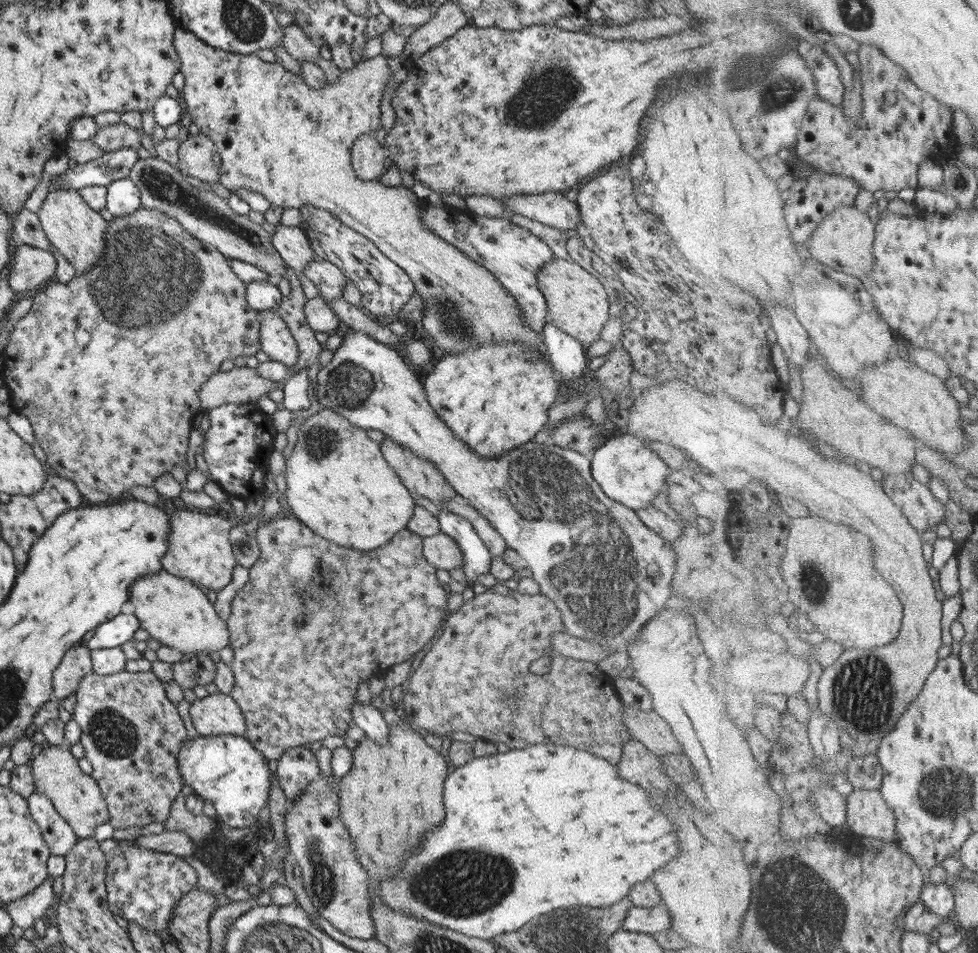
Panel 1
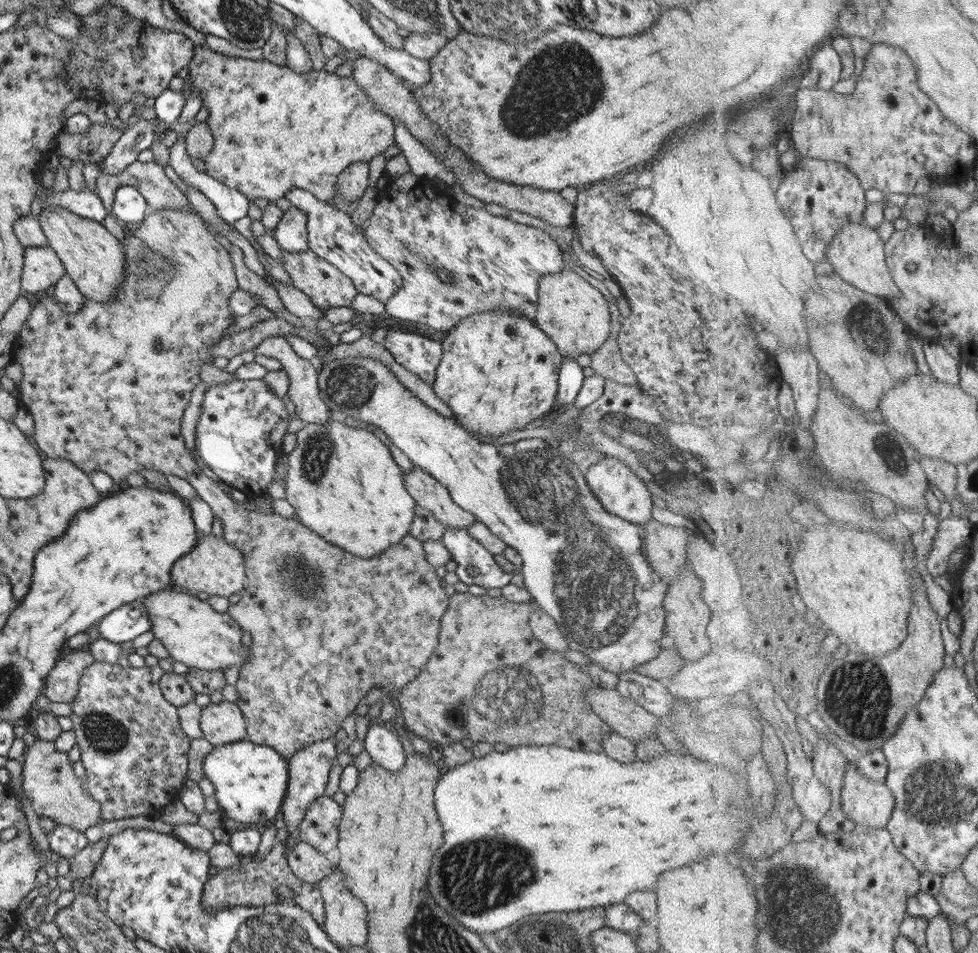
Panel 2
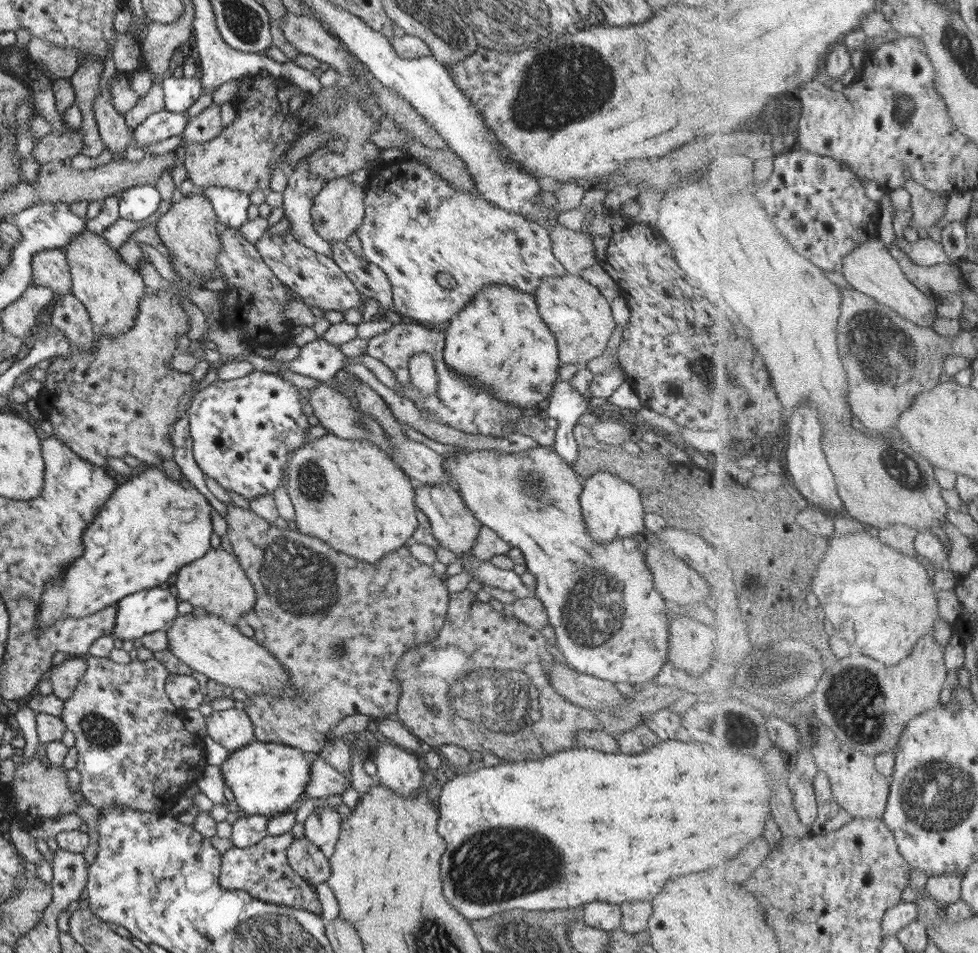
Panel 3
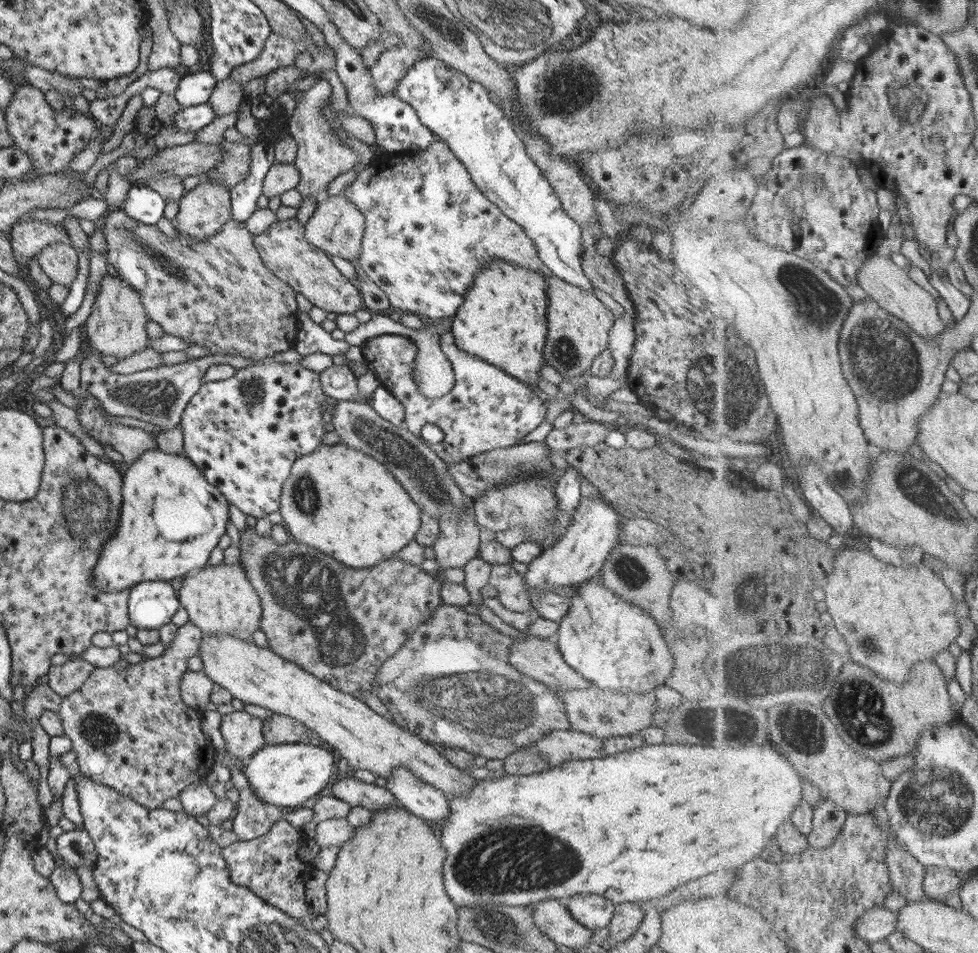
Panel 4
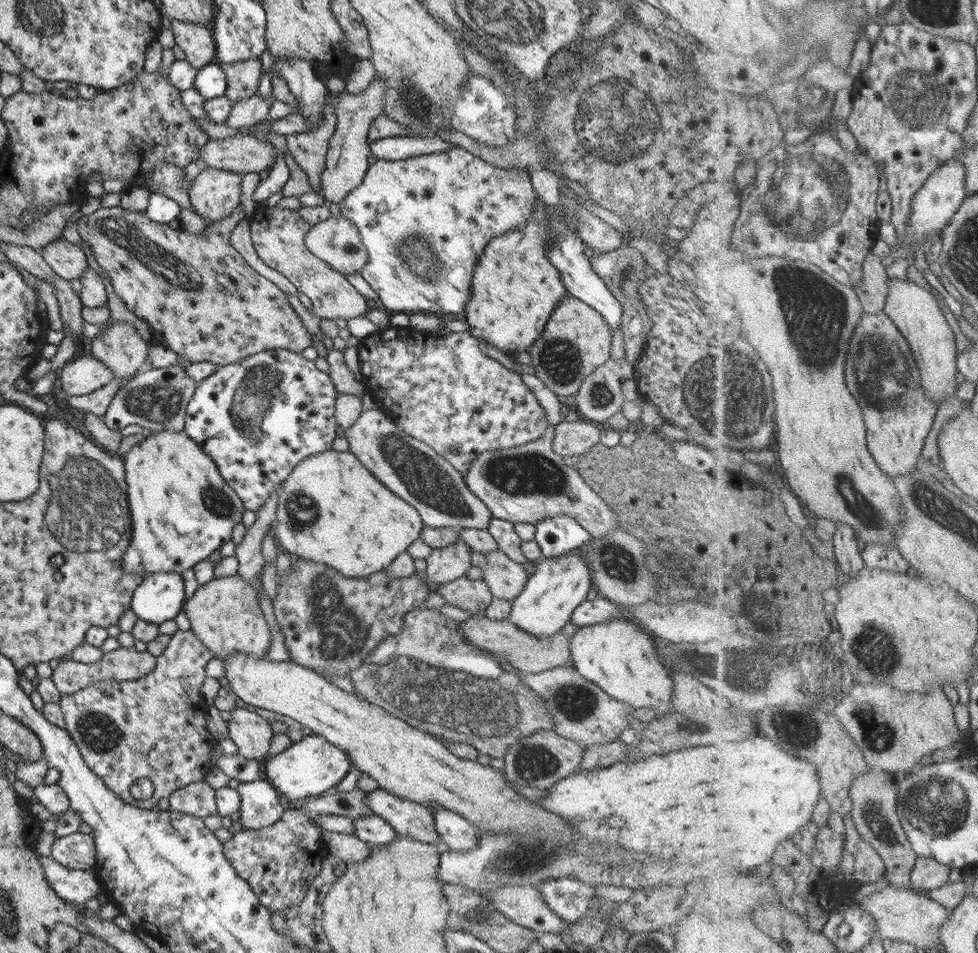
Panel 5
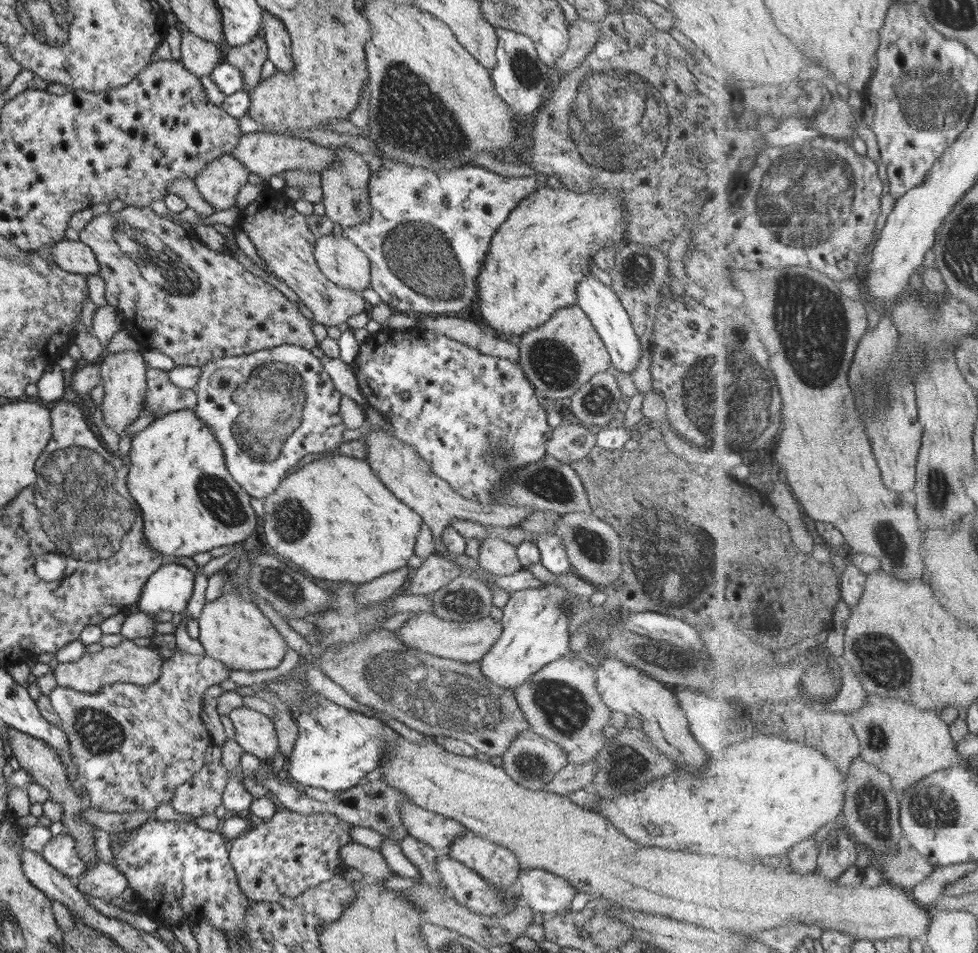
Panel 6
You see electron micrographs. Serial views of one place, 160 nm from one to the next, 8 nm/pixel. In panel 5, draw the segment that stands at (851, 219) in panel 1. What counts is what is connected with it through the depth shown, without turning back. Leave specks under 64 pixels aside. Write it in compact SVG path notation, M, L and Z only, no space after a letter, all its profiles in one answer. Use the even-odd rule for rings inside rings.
M892 278L888 281L888 299L884 310L907 337L908 343L915 353L922 383L928 396L937 404L941 404L943 398L955 395L959 386L955 382L958 370L955 332L949 326L935 296L929 290L921 288L911 281Z

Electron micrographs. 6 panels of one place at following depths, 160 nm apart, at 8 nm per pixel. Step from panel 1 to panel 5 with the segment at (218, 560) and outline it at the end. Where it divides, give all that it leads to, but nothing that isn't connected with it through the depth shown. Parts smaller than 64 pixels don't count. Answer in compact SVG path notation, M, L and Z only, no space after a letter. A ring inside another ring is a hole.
M237 574L226 578L212 578L195 589L182 604L190 629L195 636L220 660L231 653L247 653L257 658L265 657L271 635L263 619L256 592Z

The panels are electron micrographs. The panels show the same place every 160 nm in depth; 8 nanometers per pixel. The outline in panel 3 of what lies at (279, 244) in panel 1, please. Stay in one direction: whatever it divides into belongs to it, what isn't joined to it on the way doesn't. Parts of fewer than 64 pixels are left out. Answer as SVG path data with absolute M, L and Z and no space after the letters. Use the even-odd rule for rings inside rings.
M306 156L296 162L291 171L287 172L286 187L282 190L282 209L284 217L289 222L290 235L305 248L321 254L331 256L330 244L315 232L312 225L311 205L315 195L327 182L322 178L310 176L306 166Z

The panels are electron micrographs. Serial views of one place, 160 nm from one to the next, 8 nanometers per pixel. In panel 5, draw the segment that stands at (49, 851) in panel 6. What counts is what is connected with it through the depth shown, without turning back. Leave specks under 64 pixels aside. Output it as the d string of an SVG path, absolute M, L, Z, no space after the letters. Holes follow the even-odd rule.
M79 831L54 838L50 846L51 858L73 870L96 868L94 842L91 834Z

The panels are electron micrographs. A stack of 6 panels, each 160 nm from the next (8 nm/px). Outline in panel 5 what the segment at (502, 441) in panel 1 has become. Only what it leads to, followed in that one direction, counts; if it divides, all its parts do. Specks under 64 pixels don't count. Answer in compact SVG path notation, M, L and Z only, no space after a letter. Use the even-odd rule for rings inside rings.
M546 206L544 218L535 222L530 216L521 228L512 228L499 236L494 236L483 249L483 253L475 264L470 284L469 300L464 306L464 320L468 324L469 332L473 337L492 344L513 359L514 353L527 351L530 344L543 332L544 324L557 303L567 295L561 284L559 273L547 261L548 242L556 237L561 227L573 225L570 216L557 206Z

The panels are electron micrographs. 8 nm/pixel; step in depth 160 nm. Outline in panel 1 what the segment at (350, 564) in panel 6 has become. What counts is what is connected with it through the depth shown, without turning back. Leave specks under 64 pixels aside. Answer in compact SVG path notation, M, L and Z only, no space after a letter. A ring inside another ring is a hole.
M321 407L316 414L305 419L296 434L297 440L295 440L295 446L293 446L289 458L285 459L284 476L286 490L284 491L284 495L286 496L286 503L288 505L287 513L294 514L294 516L297 517L297 521L301 522L305 527L311 528L314 533L317 532L317 534L323 536L324 539L327 538L327 540L331 540L331 542L337 542L339 546L347 546L347 548L355 548L355 550L361 551L368 551L380 547L395 533L401 531L401 528L405 529L416 504L414 504L409 492L403 487L403 484L401 484L395 472L389 468L387 461L383 459L379 446L366 436L365 429L360 429L352 425L347 419L344 419L340 414L334 413L331 409Z

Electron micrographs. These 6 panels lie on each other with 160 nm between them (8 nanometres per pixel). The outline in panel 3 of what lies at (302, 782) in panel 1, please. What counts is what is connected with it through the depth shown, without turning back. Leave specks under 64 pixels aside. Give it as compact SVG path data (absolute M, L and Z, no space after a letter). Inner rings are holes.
M319 753L311 759L310 775L303 791L303 798L324 798L341 794L349 783L338 770L335 770Z

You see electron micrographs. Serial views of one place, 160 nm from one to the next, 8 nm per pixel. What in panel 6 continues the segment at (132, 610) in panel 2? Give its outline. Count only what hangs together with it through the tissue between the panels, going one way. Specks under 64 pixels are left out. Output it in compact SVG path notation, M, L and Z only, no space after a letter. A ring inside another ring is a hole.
M163 563L140 590L136 606L139 611L156 614L162 610L184 615L184 606L192 593L195 576L184 565Z

